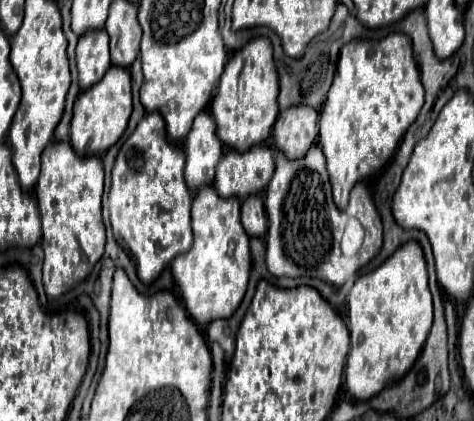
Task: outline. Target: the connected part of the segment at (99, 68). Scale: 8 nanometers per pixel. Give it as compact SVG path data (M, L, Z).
M89 31L79 39L77 45L77 69L79 69L79 87L85 91L99 83L107 69L109 61L109 37L107 31Z

